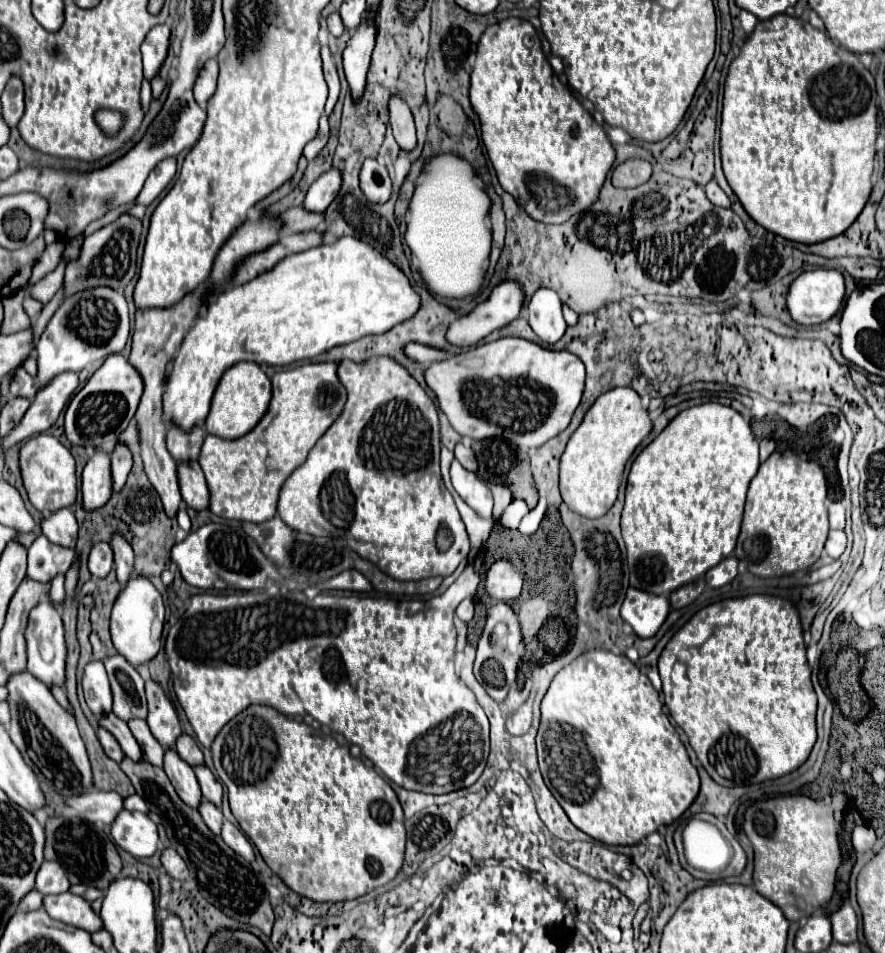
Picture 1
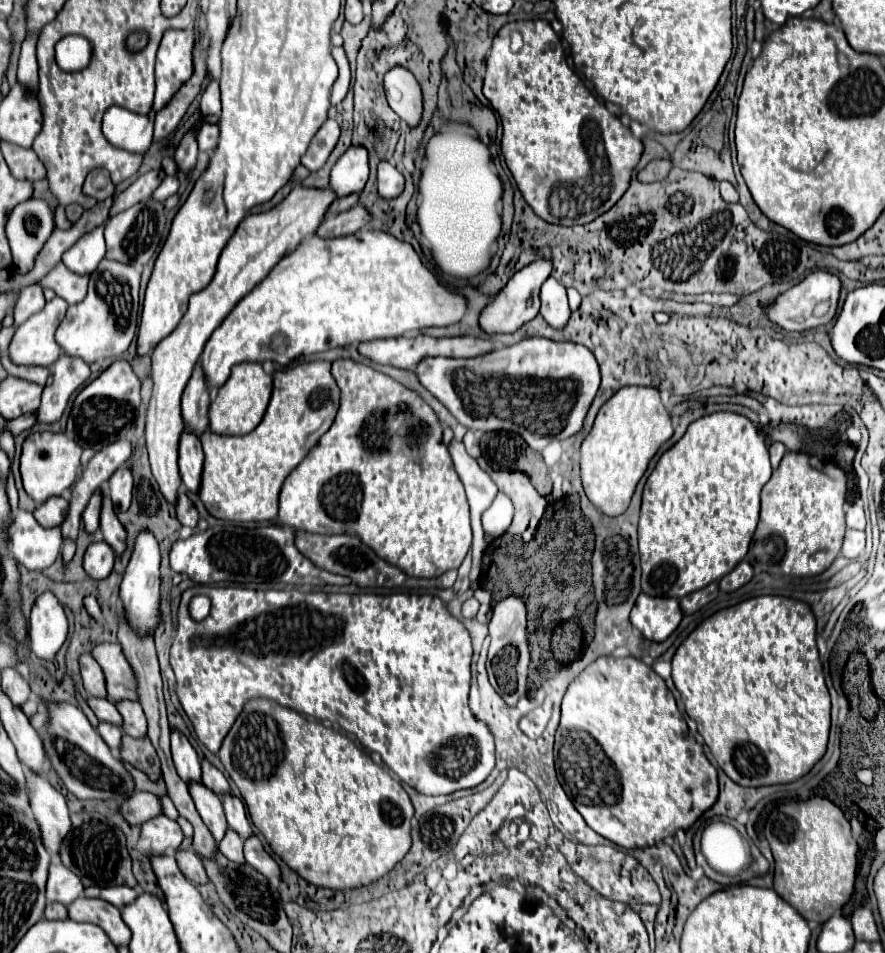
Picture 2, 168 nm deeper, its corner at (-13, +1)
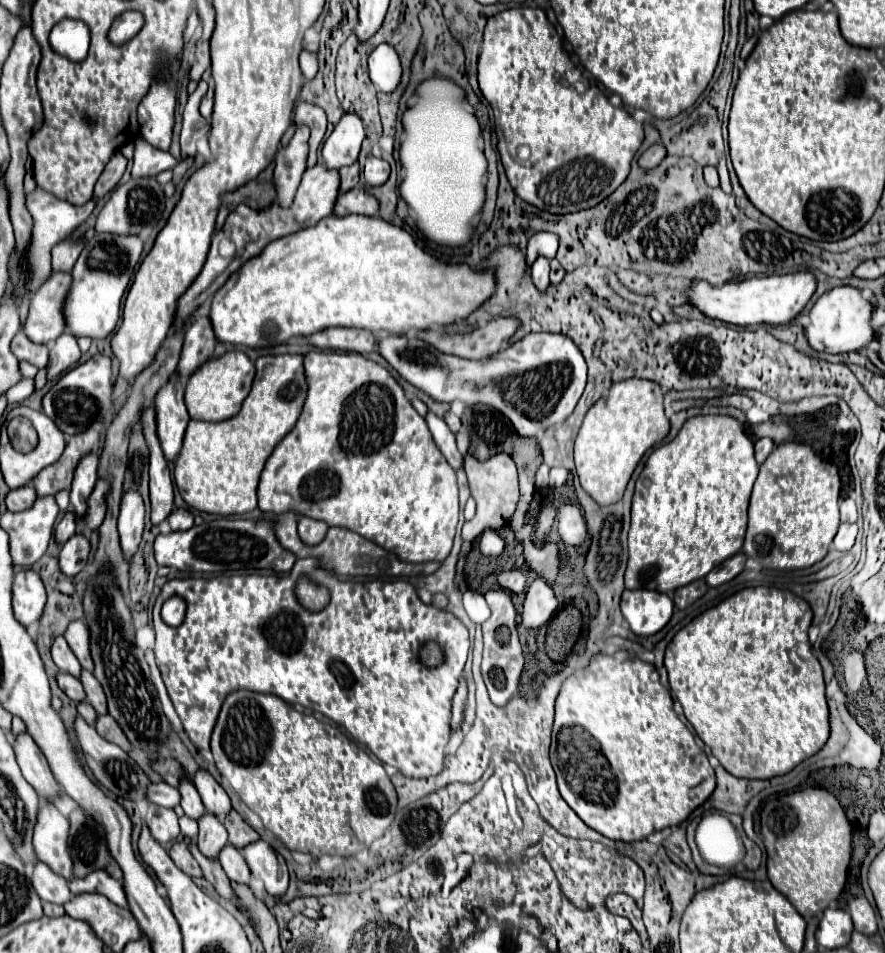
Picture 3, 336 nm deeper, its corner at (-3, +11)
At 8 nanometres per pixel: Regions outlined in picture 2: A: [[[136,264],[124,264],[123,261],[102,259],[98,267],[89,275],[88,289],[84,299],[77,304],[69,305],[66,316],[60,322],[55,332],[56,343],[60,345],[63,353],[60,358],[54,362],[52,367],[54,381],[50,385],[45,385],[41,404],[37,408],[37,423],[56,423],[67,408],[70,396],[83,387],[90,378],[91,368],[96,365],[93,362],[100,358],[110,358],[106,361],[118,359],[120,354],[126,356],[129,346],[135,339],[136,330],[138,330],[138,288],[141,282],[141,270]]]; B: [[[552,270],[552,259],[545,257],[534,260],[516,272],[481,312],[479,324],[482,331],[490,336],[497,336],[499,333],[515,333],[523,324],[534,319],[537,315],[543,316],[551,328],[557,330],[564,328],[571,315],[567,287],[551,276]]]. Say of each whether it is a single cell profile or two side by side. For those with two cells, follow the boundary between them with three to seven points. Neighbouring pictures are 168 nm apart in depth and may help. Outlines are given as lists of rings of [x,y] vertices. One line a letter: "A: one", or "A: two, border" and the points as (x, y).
A: two, border (63, 353), (78, 356), (91, 366)
B: two, border (550, 275), (539, 289), (539, 314)

